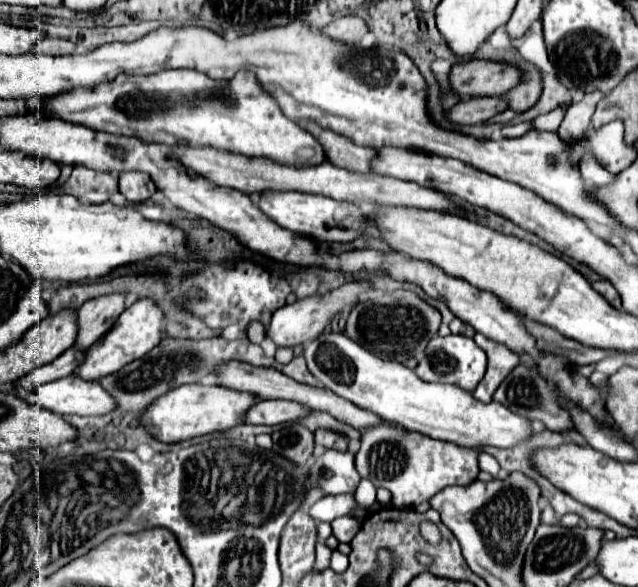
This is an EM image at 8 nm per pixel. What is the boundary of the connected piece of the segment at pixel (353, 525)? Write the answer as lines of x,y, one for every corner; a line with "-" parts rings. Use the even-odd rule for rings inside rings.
342,517
338,521
334,519
332,529
334,529
334,537
340,543
350,543
354,539
354,535
358,533
358,521
354,517

